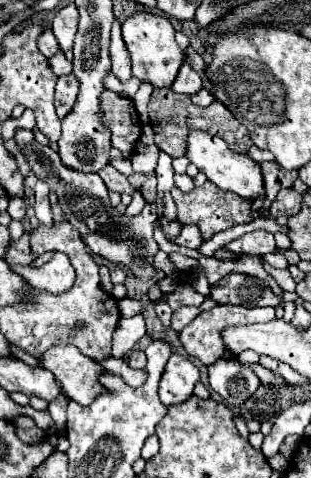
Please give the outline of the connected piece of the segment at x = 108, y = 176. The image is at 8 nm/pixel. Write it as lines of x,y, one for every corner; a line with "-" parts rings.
108,164
106,168
102,168
102,170
98,172
98,176
104,180
104,184
106,184
106,188
108,188
110,192
130,194
130,196
136,192
136,188
128,182
128,178
126,178
124,174
120,174
118,170
114,170
110,164

